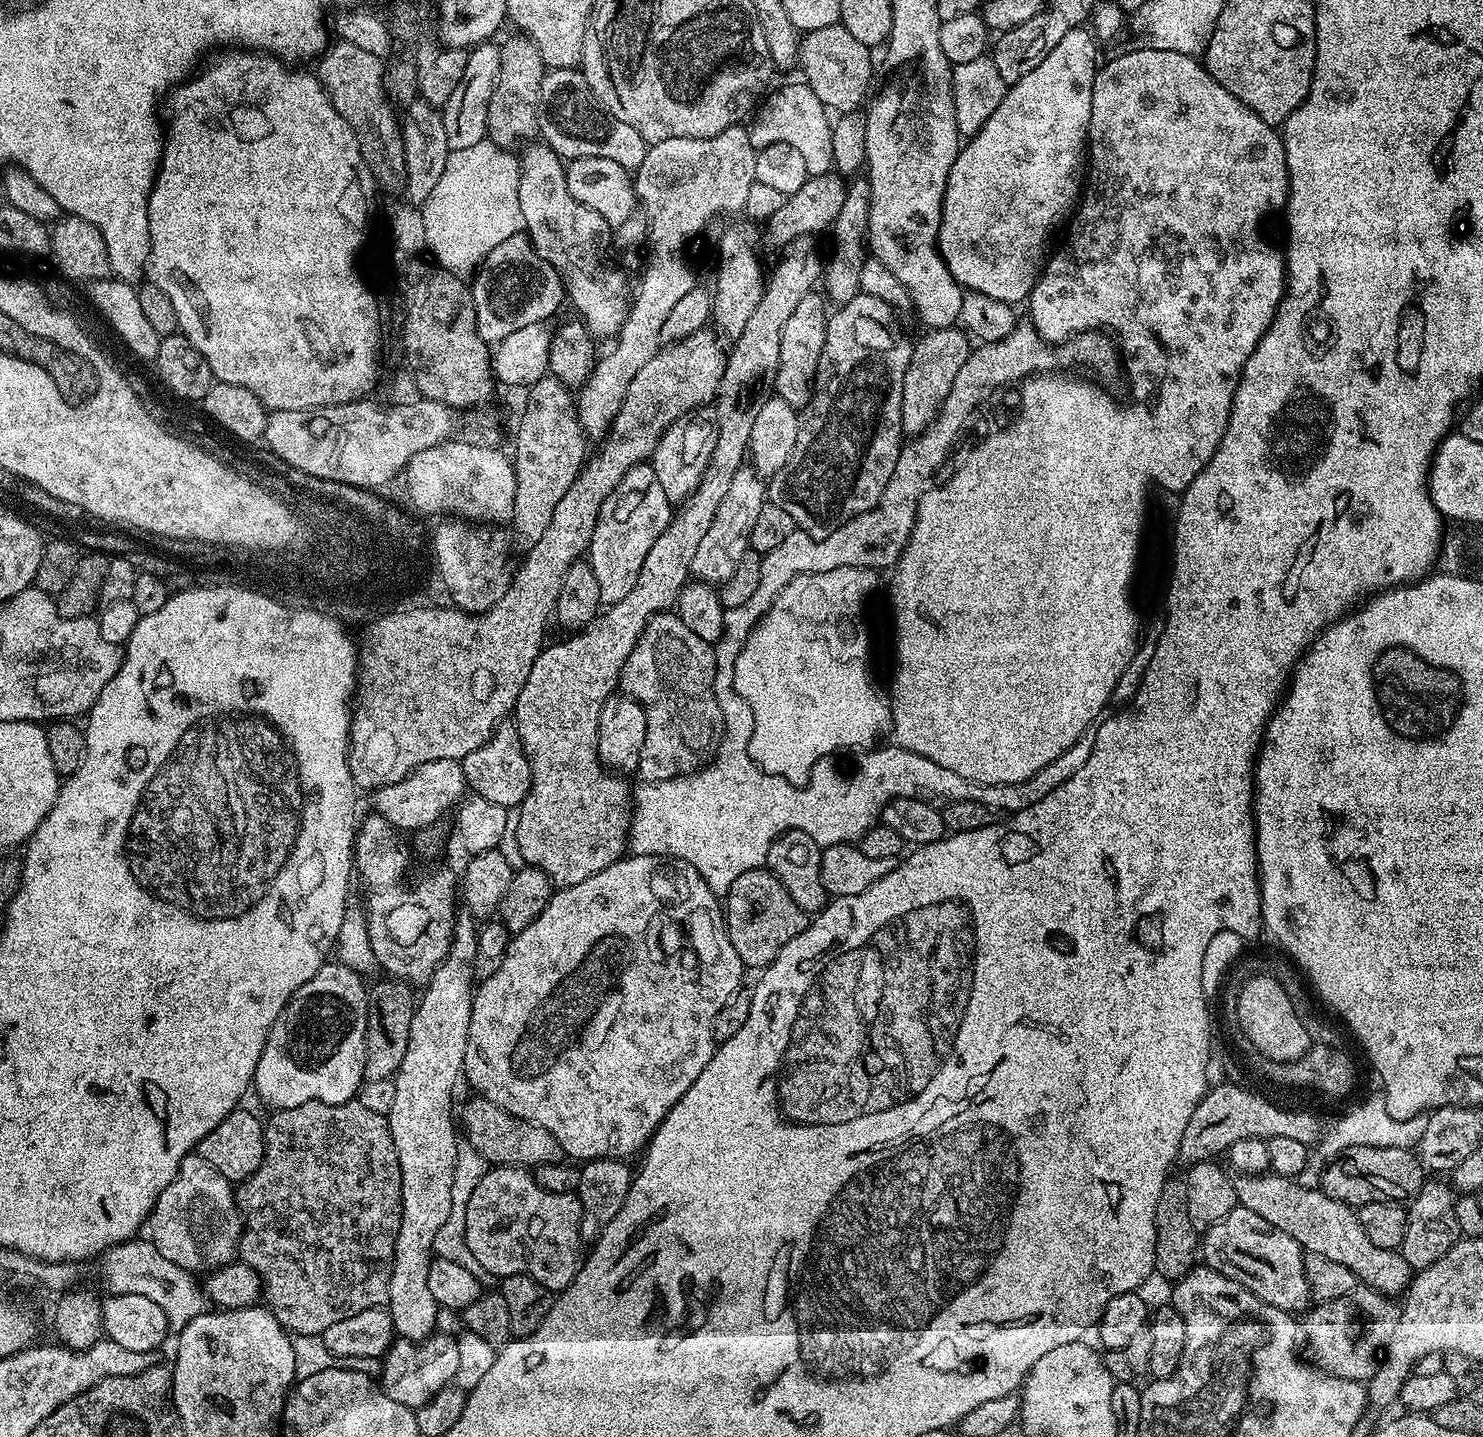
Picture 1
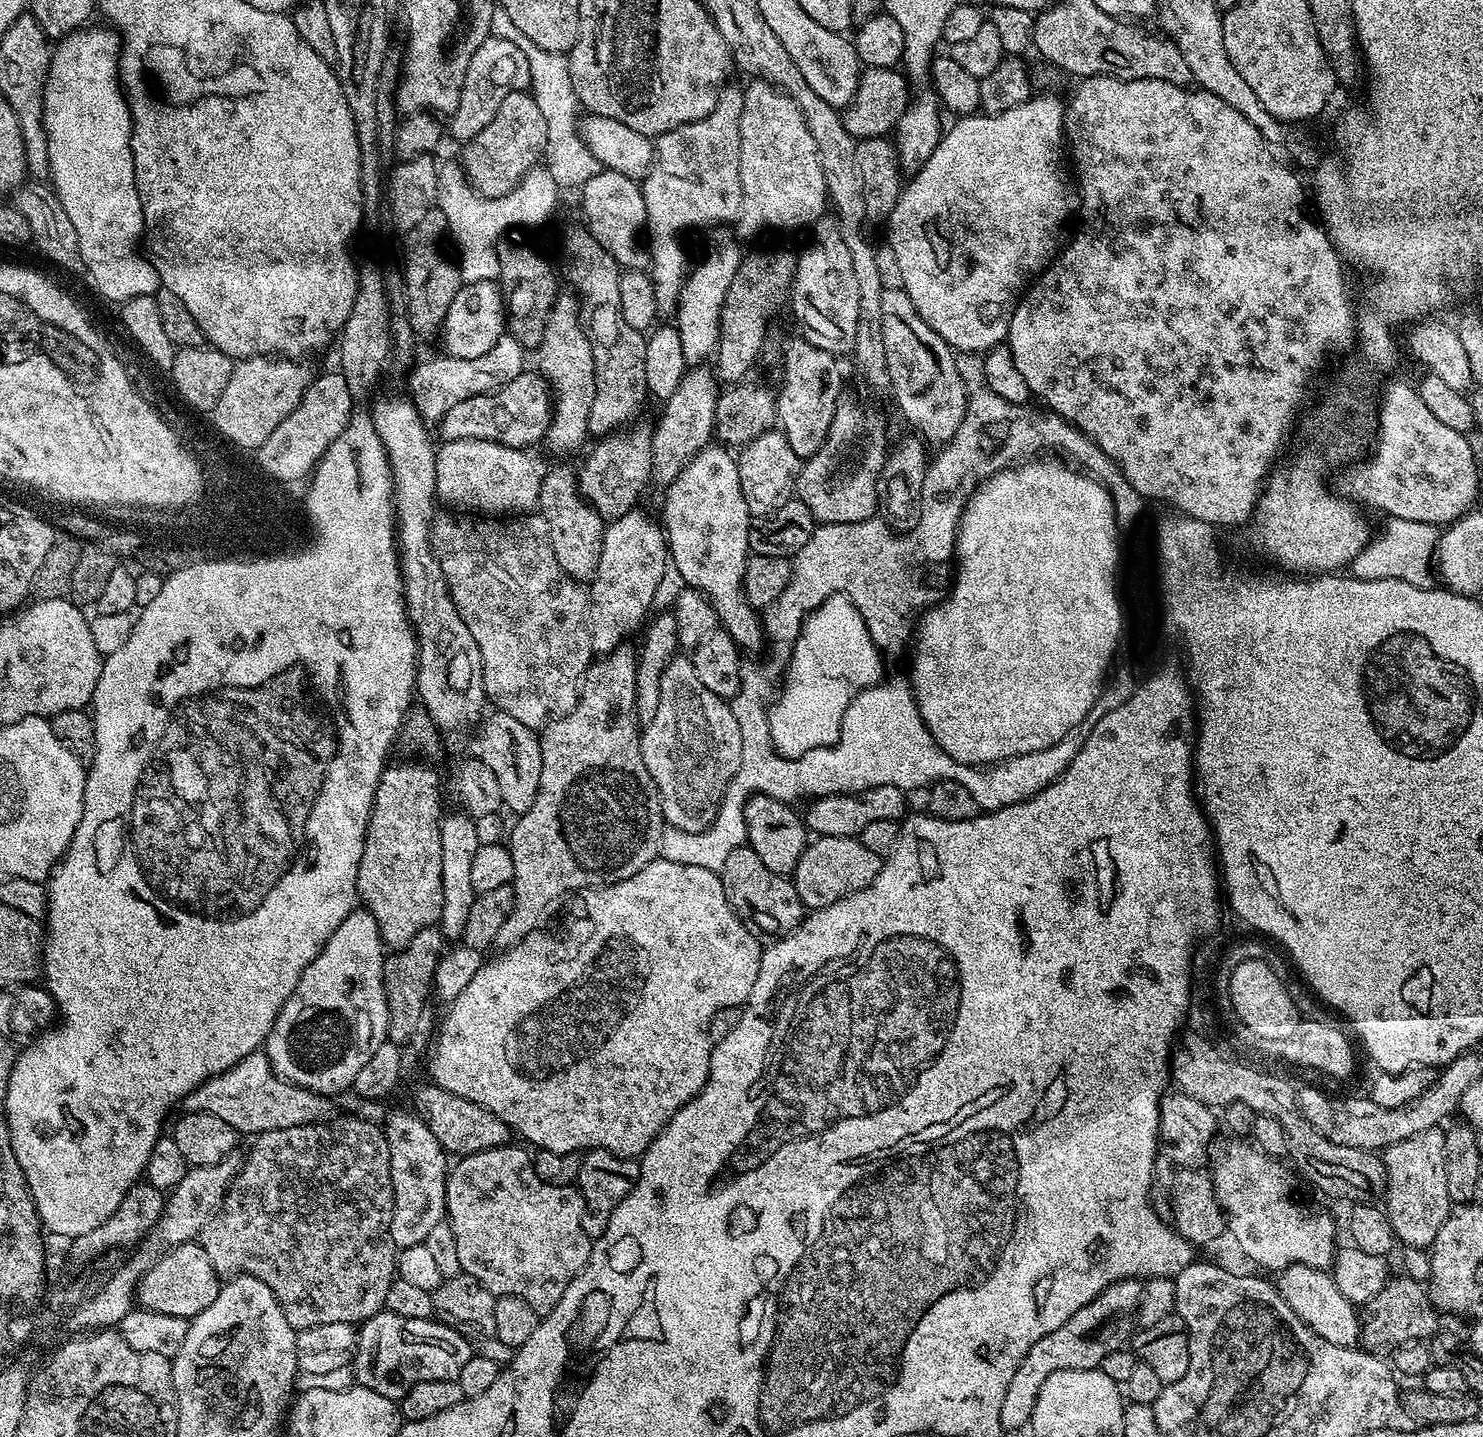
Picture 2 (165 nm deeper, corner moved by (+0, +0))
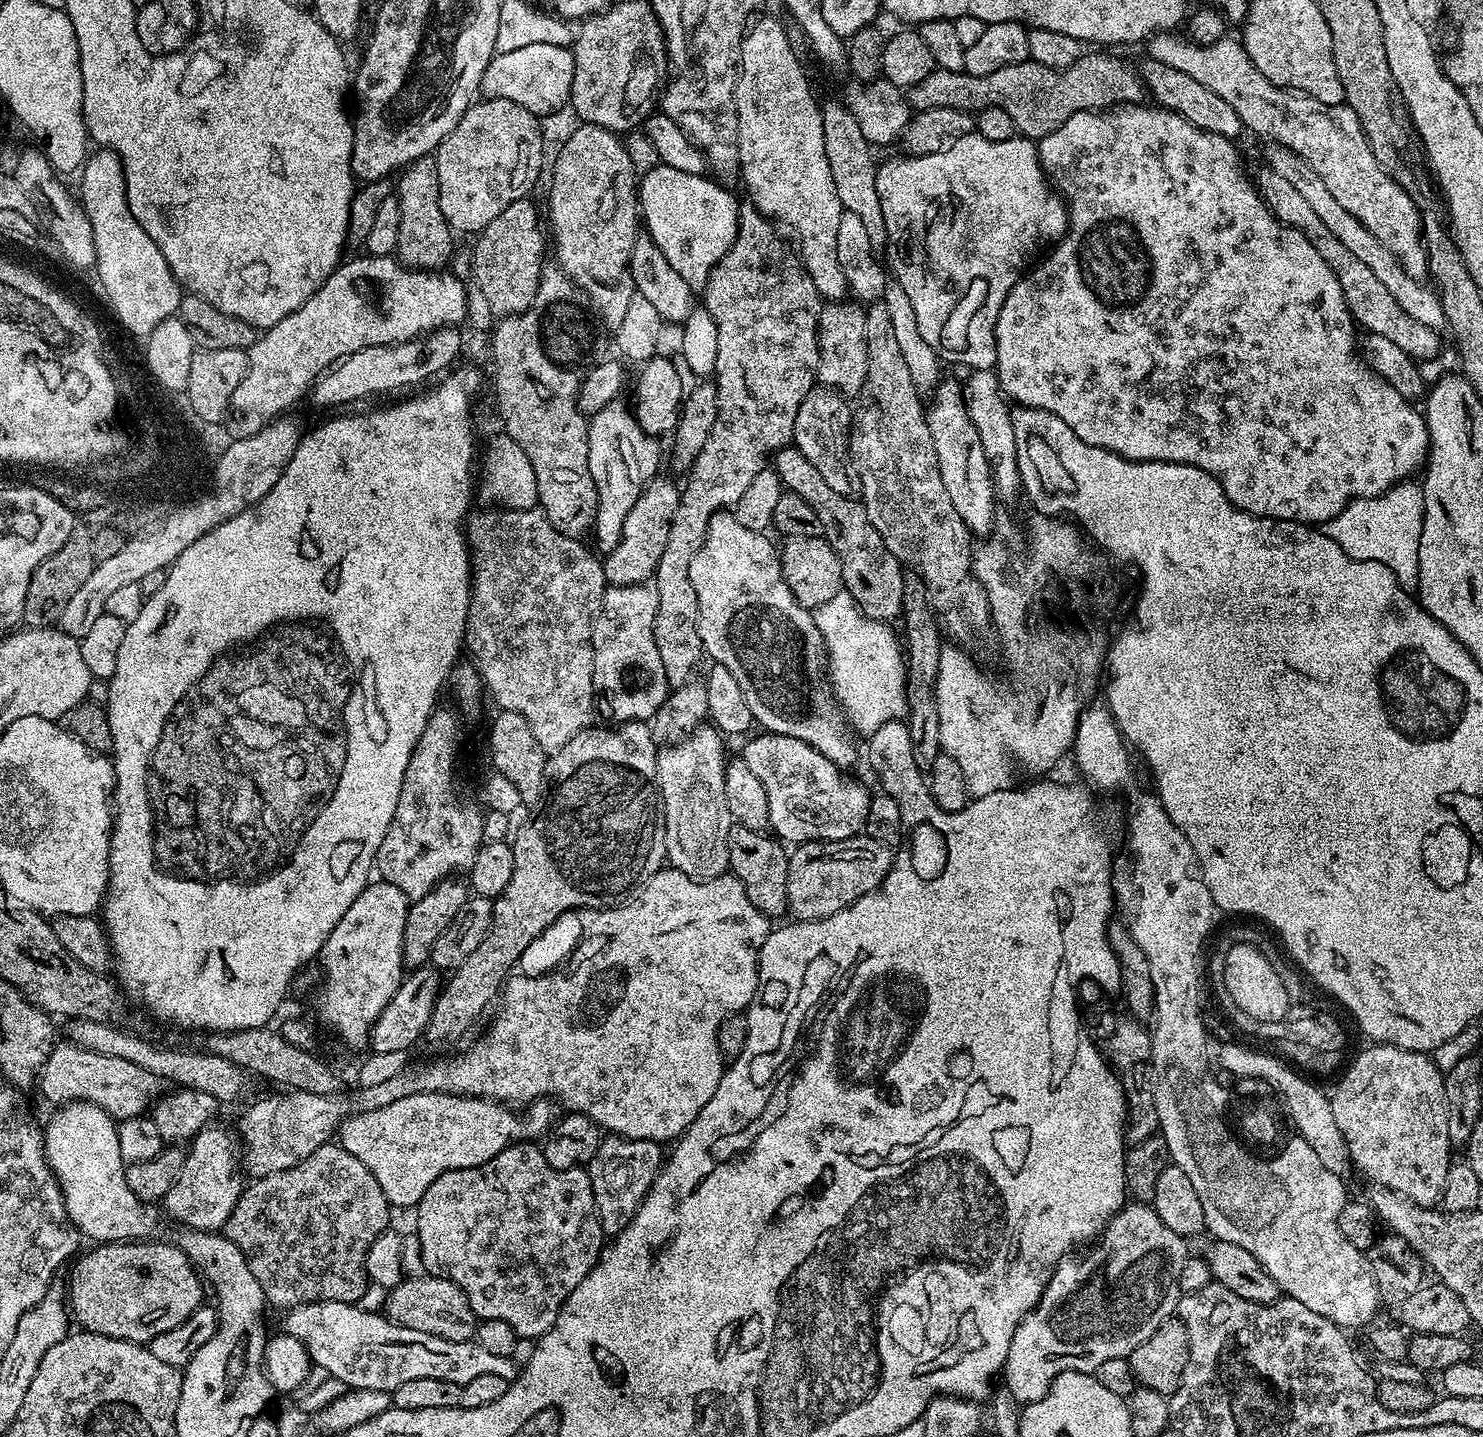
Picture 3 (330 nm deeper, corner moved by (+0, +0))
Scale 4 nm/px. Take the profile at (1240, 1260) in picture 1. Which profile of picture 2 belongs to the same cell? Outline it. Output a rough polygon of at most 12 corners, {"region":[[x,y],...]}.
{"region":[[1292,1264],[1274,1283],[1314,1334],[1360,1344],[1360,1312],[1331,1271]]}

